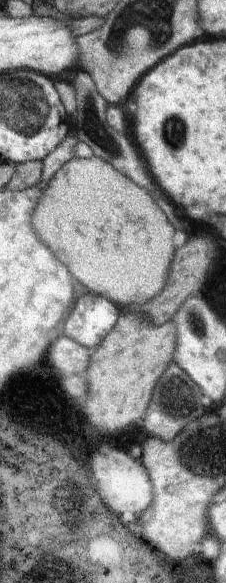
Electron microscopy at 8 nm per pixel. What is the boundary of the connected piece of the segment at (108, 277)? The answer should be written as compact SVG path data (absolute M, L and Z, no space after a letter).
M95 155L92 158L75 158L67 163L44 190L45 195L39 201L37 213L34 213L35 227L41 239L55 249L57 257L89 289L116 304L131 307L149 303L163 292L179 250L175 245L175 227L171 219L147 189L139 187L111 162Z

